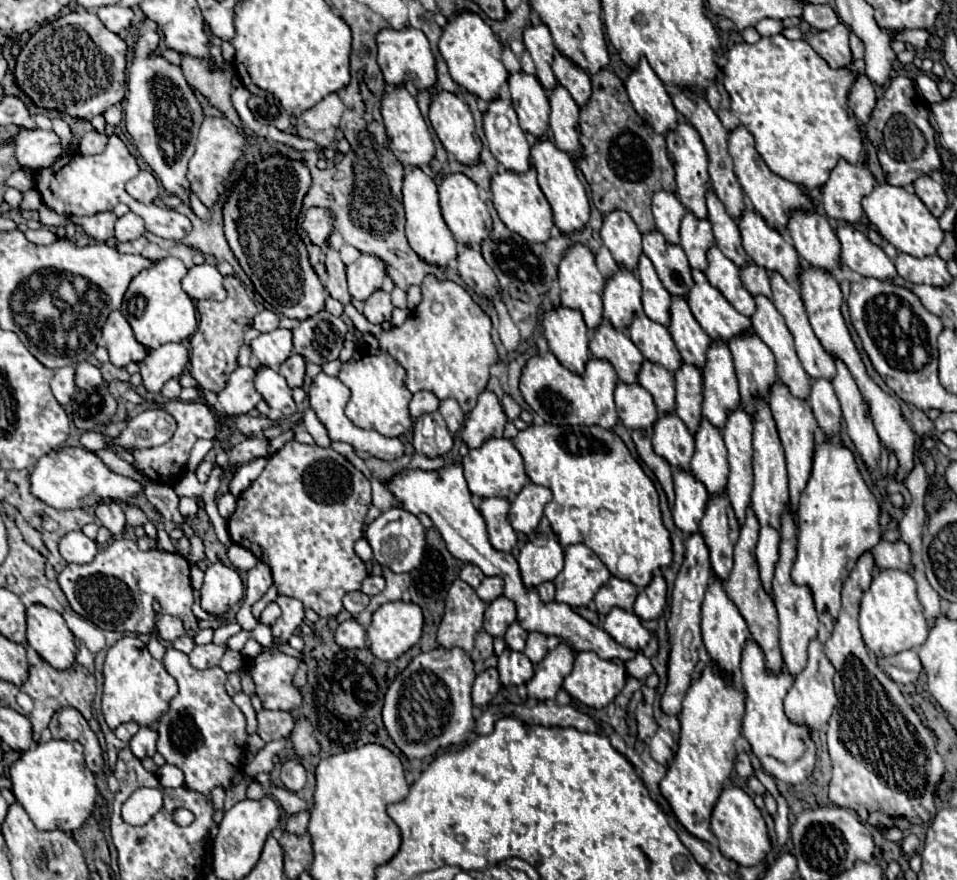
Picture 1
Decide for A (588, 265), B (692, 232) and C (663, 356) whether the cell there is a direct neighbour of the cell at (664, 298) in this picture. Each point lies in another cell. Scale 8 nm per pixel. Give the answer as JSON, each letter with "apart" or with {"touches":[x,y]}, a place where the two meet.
{"A":"apart","B":"apart","C":{"touches":[654,320]}}

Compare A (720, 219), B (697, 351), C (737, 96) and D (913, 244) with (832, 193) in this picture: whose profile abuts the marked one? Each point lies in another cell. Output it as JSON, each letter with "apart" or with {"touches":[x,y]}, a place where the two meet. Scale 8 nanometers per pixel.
{"A":"apart","B":"apart","C":{"touches":[837,162]},"D":{"touches":[862,199]}}

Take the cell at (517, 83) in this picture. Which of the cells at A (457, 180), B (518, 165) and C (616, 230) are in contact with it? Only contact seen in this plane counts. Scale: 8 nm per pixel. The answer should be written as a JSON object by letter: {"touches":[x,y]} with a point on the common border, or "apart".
{"A":"apart","B":{"touches":[517,117]},"C":"apart"}

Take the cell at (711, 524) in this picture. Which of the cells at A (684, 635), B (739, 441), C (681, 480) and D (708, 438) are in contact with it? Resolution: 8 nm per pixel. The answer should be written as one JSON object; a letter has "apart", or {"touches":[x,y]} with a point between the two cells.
{"A":{"touches":[708,552]},"B":{"touches":[732,508]},"C":{"touches":[703,514]},"D":{"touches":[718,494]}}

